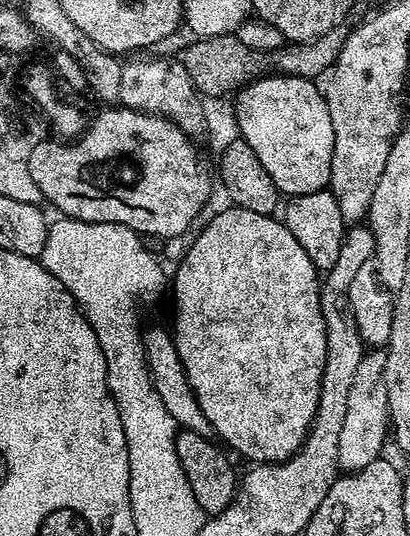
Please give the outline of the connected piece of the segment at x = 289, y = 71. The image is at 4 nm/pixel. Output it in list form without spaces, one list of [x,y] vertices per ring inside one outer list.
[[[341,27],[329,29],[314,41],[305,43],[287,43],[270,53],[261,53],[244,47],[237,35],[214,38],[194,39],[182,49],[180,60],[199,94],[210,97],[222,97],[225,93],[237,94],[244,85],[257,81],[259,77],[278,74],[284,77],[308,77],[318,79],[333,69],[334,60],[346,41],[347,30]]]

